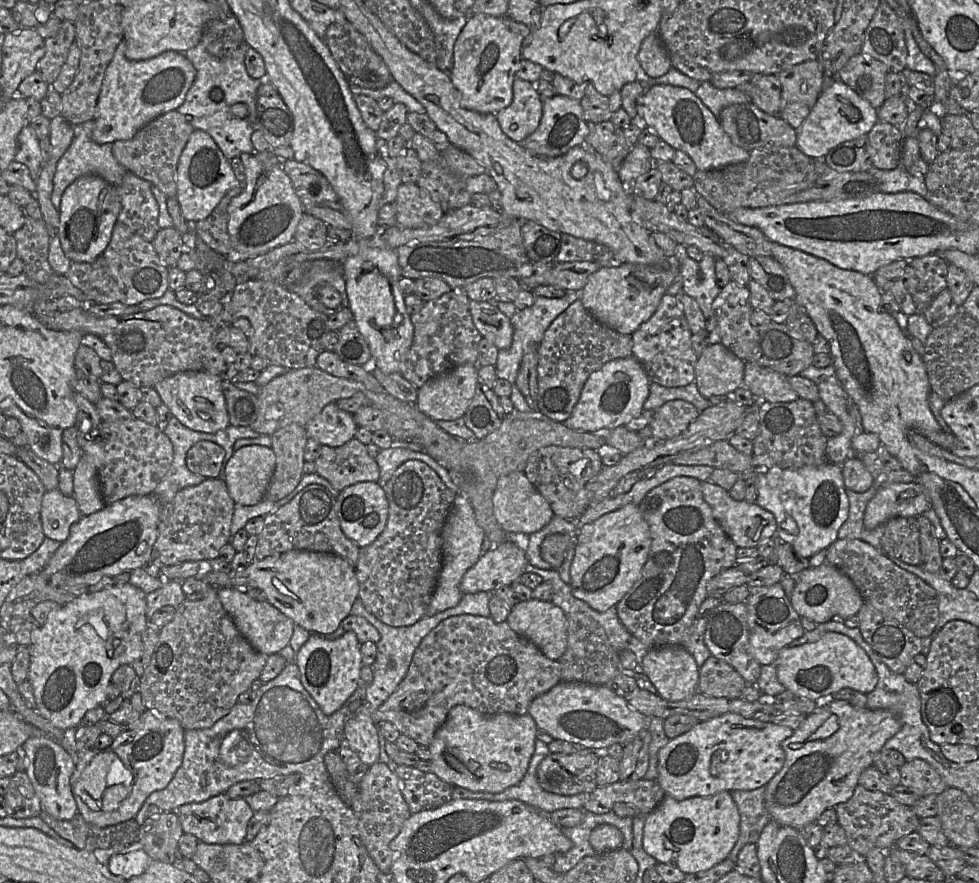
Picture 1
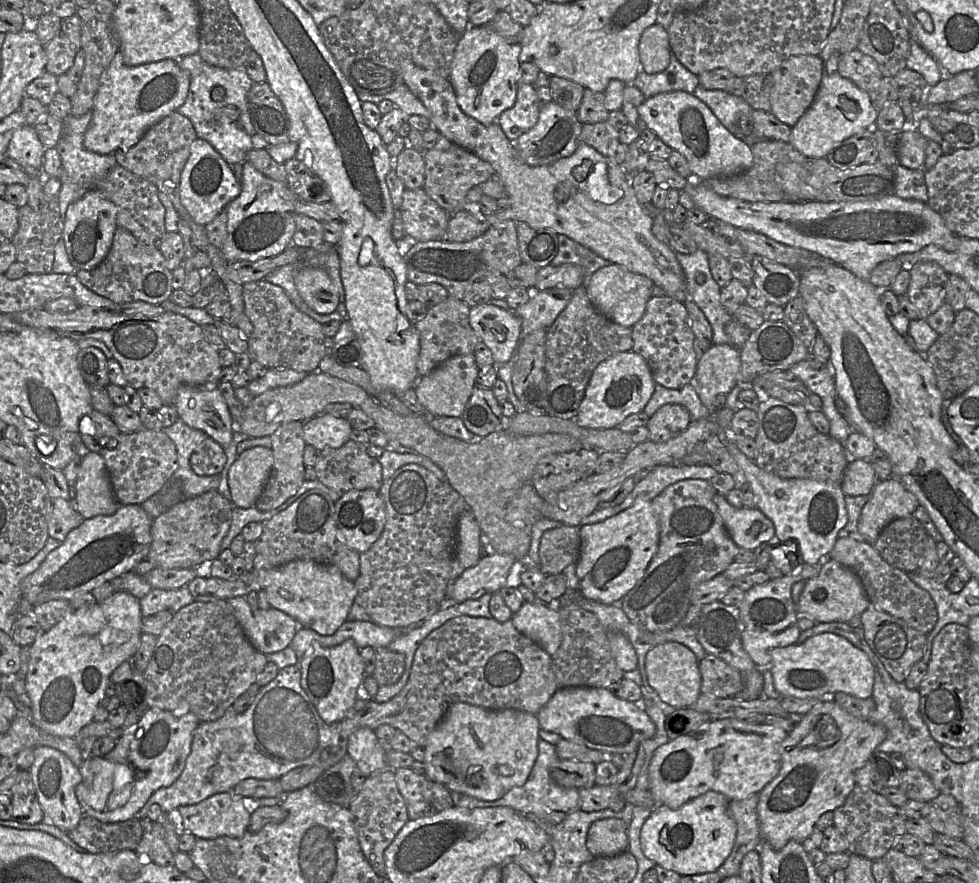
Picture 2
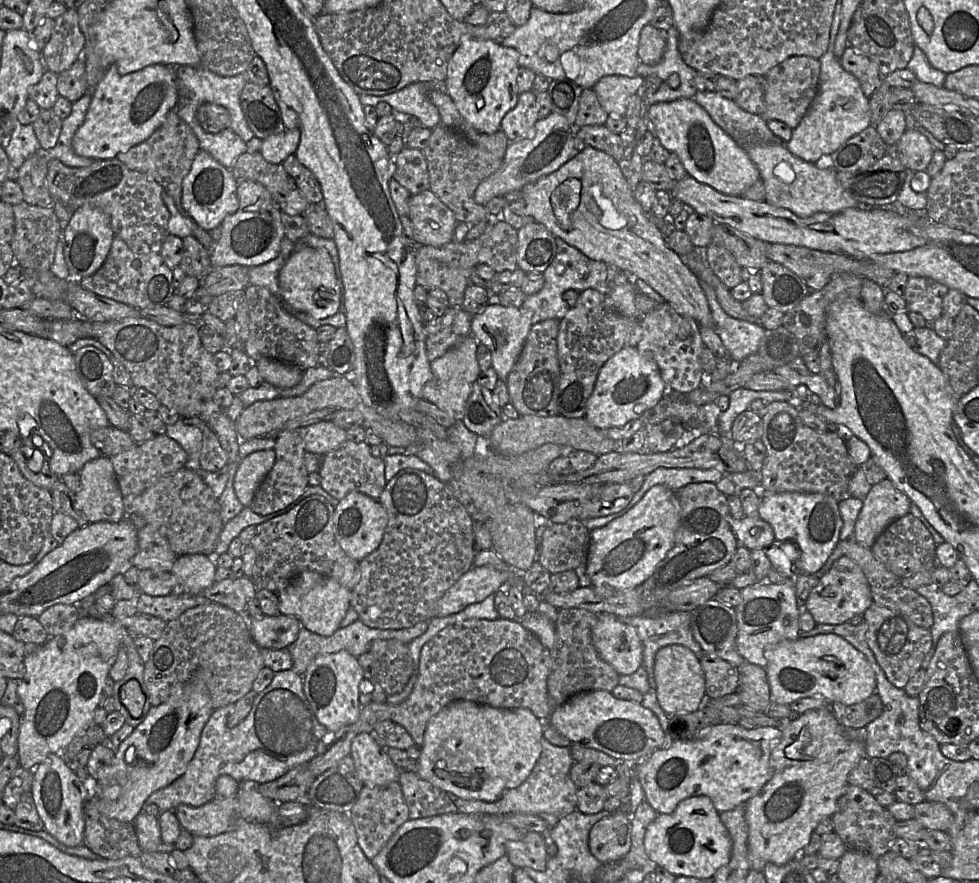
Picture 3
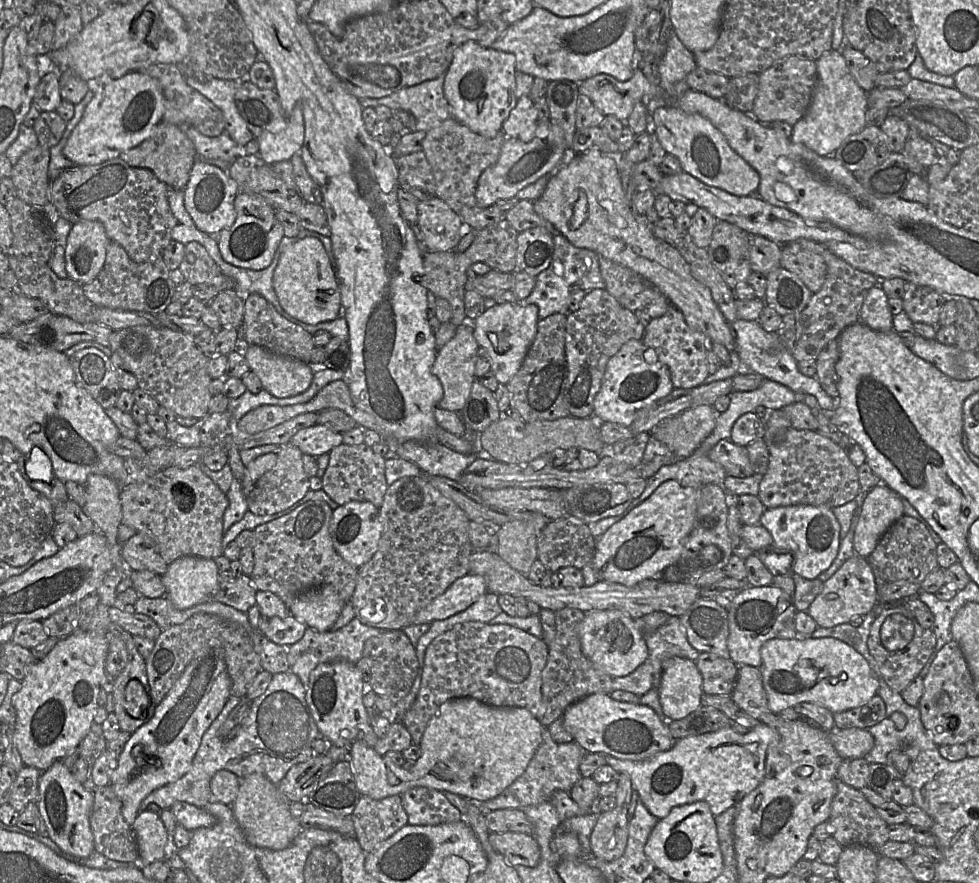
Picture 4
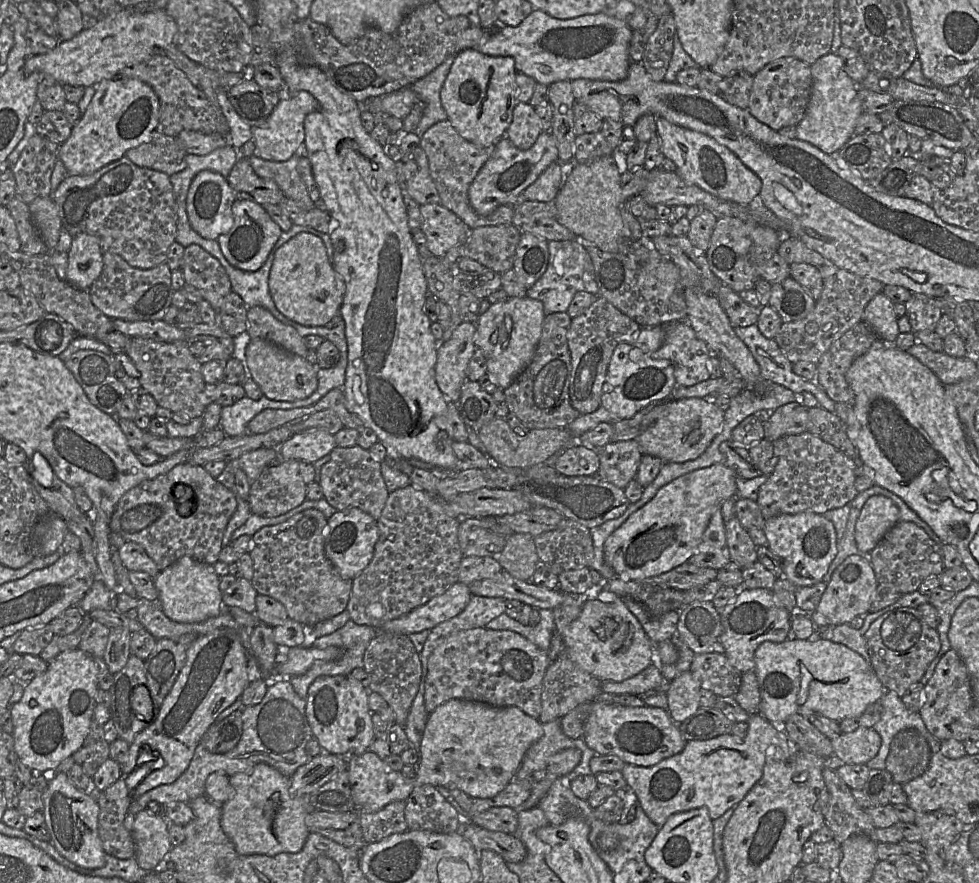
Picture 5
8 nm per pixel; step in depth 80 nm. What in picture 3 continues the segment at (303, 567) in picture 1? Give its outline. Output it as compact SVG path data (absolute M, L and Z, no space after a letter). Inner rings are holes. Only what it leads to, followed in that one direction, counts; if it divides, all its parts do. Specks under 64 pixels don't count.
M306 570L299 573L277 596L281 614L295 617L302 628L313 633L331 636L340 628L340 623L350 607L351 591L331 577Z

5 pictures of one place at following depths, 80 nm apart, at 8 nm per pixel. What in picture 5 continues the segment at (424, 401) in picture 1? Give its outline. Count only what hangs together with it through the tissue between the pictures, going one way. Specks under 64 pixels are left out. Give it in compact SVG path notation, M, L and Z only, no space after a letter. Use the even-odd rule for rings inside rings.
M462 322L448 341L438 343L435 378L446 403L457 403L467 381L467 367L476 347L475 324Z

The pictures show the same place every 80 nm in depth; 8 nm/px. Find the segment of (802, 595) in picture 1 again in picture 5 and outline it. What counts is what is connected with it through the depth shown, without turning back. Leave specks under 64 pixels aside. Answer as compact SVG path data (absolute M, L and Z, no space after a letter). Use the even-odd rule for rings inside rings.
M851 555L846 558L834 571L817 608L810 614L816 631L819 628L850 623L860 615L867 615L875 599L878 584L869 555Z

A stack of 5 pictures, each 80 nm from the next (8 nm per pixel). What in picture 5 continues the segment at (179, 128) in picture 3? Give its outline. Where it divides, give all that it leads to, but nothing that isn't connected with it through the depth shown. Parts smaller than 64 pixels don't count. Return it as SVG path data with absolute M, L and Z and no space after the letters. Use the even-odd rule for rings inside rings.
M154 131L146 142L130 149L125 157L142 168L150 168L169 176L185 169L187 152L179 144L177 137Z

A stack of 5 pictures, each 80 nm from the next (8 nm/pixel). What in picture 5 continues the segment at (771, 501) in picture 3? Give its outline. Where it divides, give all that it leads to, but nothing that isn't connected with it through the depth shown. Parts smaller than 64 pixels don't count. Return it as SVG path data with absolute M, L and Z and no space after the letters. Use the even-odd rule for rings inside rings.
M802 512L772 517L765 520L764 532L767 547L782 560L783 577L796 587L821 582L838 553L835 527L822 514Z

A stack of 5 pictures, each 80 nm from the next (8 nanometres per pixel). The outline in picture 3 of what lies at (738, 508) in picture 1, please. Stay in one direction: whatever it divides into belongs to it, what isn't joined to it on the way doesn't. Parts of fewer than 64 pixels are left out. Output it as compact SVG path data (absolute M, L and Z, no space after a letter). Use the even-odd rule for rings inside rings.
M729 515L728 523L738 544L749 550L766 549L776 540L771 525L760 517L735 519Z

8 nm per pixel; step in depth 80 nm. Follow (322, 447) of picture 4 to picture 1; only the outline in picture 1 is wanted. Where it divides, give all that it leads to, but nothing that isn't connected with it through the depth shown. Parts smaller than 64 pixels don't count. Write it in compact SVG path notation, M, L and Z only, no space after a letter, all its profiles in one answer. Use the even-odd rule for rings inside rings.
M331 402L323 408L321 413L310 420L304 428L307 437L313 438L321 446L339 447L355 437L358 426L351 413L341 410L336 402Z

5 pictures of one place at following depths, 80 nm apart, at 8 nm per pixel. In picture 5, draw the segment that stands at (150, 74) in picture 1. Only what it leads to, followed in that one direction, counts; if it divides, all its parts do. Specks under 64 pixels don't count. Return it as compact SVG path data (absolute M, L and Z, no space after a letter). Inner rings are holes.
M134 78L103 79L95 87L95 94L80 119L72 125L70 136L59 145L58 159L63 163L66 176L87 176L125 157L126 152L146 142L156 131L160 103L153 88Z

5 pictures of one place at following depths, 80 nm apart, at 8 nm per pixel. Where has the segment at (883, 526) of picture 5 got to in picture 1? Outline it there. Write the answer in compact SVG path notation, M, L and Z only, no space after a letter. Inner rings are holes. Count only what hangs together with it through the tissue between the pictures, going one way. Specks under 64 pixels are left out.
M894 483L878 489L868 502L864 526L873 530L895 517L918 517L931 508L931 501L922 485Z

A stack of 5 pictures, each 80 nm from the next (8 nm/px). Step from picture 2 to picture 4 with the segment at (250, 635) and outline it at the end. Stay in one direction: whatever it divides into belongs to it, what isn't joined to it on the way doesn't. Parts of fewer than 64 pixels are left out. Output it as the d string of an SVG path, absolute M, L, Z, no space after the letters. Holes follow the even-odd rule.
M289 614L284 618L272 617L261 621L261 633L275 644L289 647L304 635L307 626Z

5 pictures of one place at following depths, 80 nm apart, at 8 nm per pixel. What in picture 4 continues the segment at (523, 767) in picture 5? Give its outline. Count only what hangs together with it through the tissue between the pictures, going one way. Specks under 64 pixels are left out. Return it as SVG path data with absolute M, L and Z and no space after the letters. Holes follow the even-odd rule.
M543 726L542 740L524 773L518 777L505 791L518 798L521 807L535 806L550 800L557 790L569 792L582 778L579 770L581 759L587 752L576 742L555 742L547 727Z

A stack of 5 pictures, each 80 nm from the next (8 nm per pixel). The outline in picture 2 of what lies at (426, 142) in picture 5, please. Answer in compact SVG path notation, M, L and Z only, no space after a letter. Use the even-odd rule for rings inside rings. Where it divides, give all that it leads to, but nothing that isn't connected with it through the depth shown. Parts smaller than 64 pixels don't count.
M440 135L435 145L423 153L425 180L422 189L449 215L466 209L468 191L494 176L492 165L473 152L458 146Z

